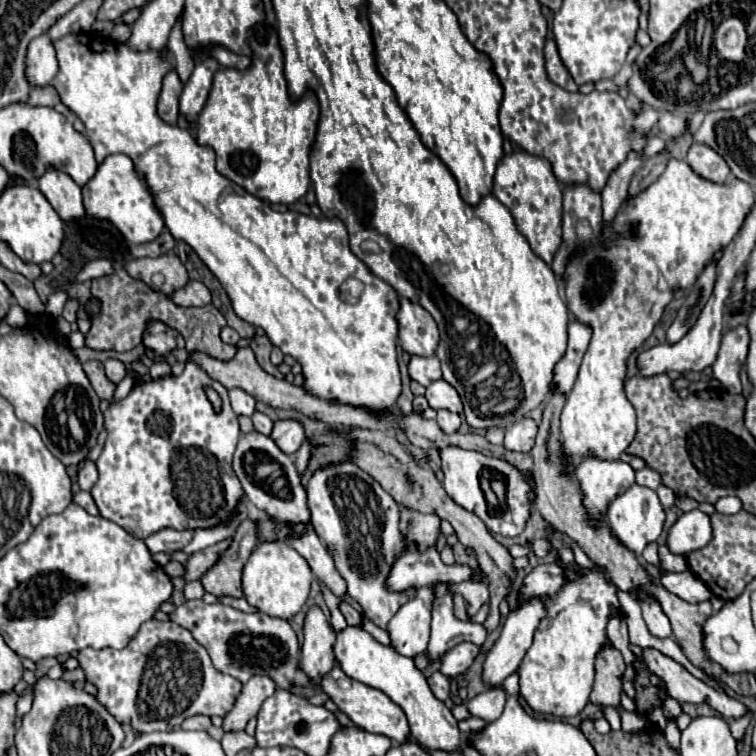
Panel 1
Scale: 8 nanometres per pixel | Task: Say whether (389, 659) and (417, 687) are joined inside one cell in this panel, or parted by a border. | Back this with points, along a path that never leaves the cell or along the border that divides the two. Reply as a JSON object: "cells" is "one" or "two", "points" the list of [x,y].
{"cells":"one","points":[[403,669]]}

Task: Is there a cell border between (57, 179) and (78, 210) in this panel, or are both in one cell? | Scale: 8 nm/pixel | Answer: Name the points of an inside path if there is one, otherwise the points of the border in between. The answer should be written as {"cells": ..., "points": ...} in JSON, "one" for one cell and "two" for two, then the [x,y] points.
{"cells":"one","points":[[61,197]]}

